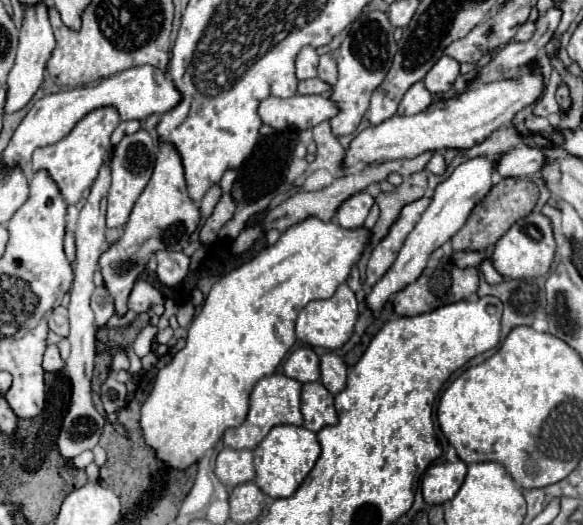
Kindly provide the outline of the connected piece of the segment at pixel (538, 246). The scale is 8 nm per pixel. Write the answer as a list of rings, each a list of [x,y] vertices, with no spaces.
[[[531,212],[529,216],[517,220],[509,228],[509,232],[499,238],[499,242],[493,246],[491,260],[493,266],[507,278],[533,278],[549,272],[553,254],[555,254],[555,238],[551,220],[541,212]]]

